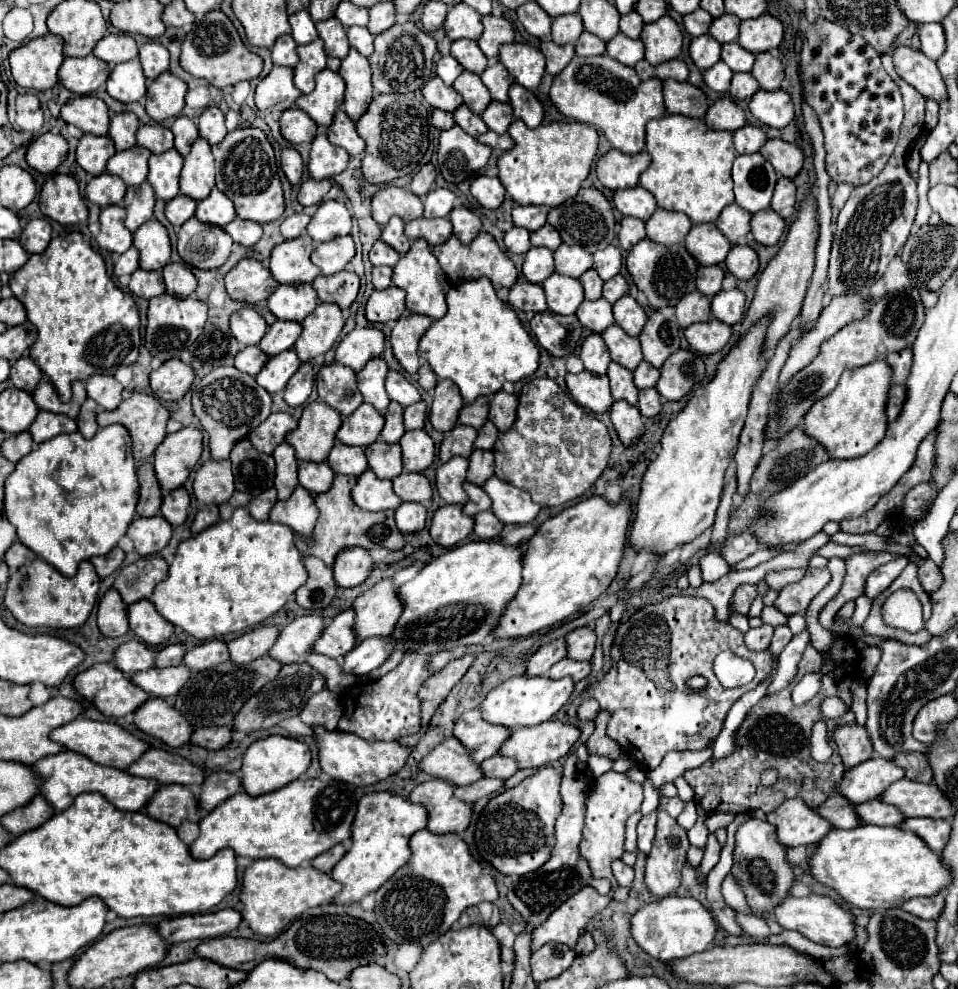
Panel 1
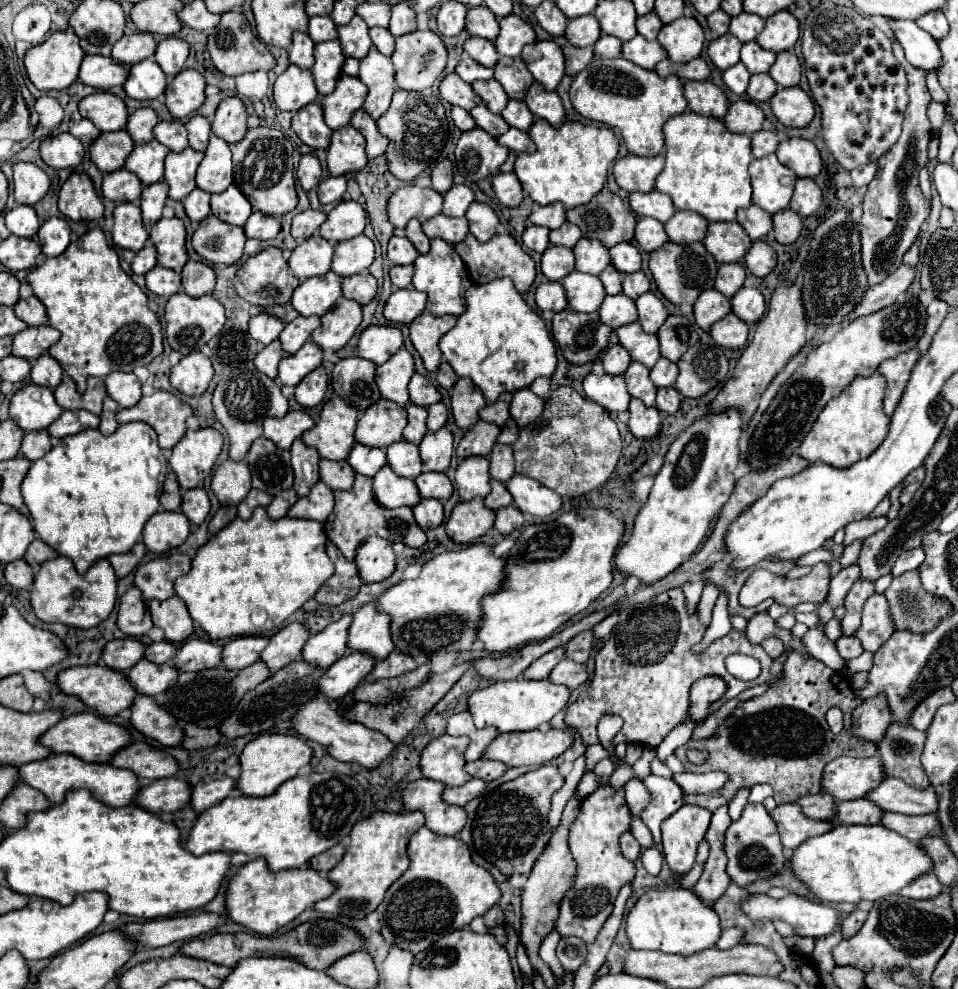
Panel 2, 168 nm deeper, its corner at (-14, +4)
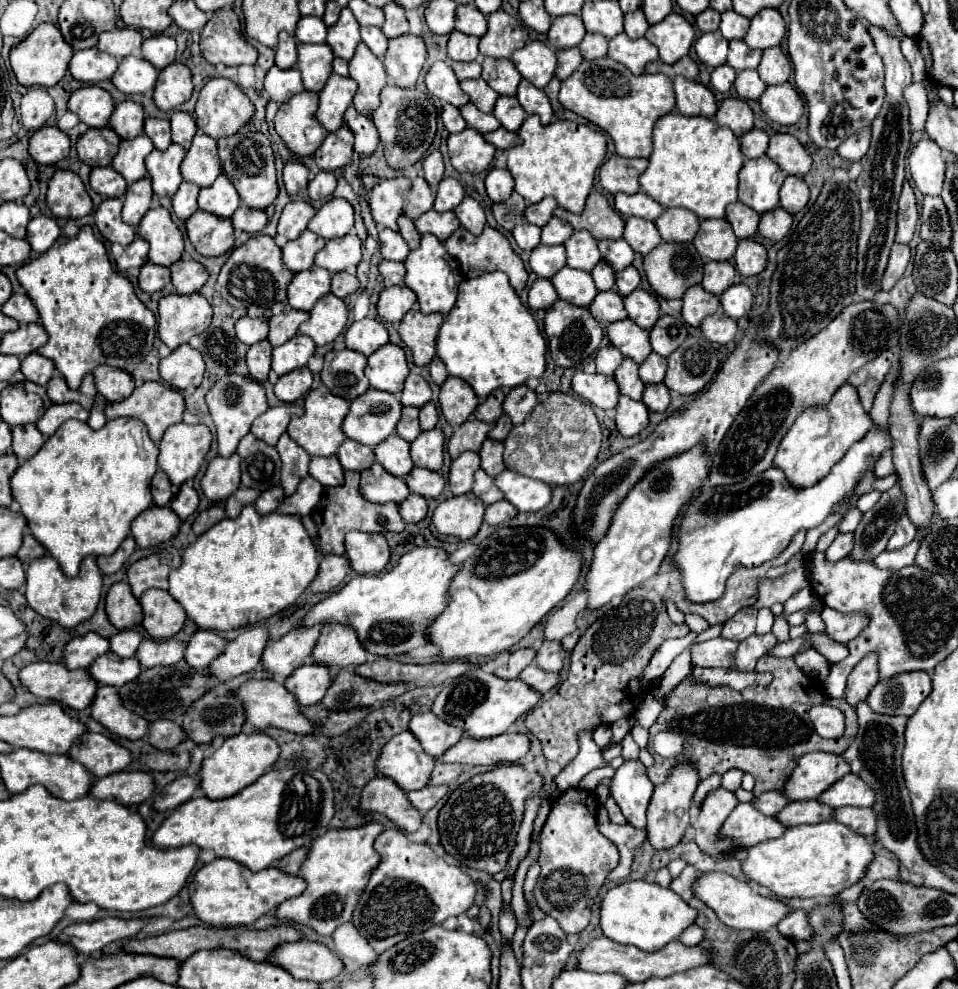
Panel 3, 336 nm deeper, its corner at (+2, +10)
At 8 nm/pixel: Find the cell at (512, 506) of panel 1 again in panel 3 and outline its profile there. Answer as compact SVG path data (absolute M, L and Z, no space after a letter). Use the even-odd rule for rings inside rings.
M504 469L500 475L496 475L494 483L518 511L540 511L550 503L552 497L550 485L544 485L542 481L524 477L510 469Z

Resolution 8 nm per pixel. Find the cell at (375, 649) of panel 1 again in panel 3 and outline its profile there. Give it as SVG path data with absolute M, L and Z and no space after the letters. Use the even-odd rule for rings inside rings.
M306 663L300 669L296 669L284 681L284 685L292 689L292 693L296 693L296 699L300 701L300 705L312 705L322 701L332 681L334 681L334 671L328 669L328 665Z

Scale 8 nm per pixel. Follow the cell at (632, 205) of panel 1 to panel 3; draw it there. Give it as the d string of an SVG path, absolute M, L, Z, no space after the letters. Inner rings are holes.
M638 191L634 195L628 193L616 193L616 211L626 215L626 217L642 217L648 221L654 221L662 213L662 205L656 203L652 197L646 193Z

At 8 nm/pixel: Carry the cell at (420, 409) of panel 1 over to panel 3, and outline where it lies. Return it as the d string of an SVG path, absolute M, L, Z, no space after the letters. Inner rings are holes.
M430 401L424 407L420 407L420 427L428 431L436 427L436 423L438 423L438 411L436 411L436 405Z

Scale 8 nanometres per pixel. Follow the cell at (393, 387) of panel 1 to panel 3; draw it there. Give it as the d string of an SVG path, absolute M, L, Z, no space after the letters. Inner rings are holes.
M410 373L404 381L404 389L400 393L400 401L402 405L412 405L412 407L422 407L430 401L432 391L430 385L424 381L424 377Z

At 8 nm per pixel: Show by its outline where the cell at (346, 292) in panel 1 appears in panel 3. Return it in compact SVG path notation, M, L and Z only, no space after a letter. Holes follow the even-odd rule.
M340 271L340 273L334 273L332 275L332 293L336 297L348 297L352 293L356 293L360 287L358 283L358 277L352 273L352 271Z

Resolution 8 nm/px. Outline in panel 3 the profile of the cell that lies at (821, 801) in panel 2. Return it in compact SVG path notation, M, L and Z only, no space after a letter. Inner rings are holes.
M770 791L770 793L762 793L760 799L754 799L754 805L770 815L778 815L778 811L782 811L784 805L788 805L788 797L780 791Z

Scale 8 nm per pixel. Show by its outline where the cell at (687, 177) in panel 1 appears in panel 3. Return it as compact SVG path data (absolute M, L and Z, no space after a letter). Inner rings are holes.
M672 111L656 121L652 139L654 149L646 171L640 175L644 193L662 207L684 207L700 219L724 217L726 205L738 199L738 171L744 163L736 135L712 119L686 117Z

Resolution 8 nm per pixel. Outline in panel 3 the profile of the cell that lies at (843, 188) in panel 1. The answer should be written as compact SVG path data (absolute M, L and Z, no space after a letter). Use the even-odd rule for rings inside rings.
M866 129L864 133L854 133L852 137L848 137L848 141L844 141L844 145L840 145L838 155L848 163L856 163L866 155L868 145L870 145L870 129Z

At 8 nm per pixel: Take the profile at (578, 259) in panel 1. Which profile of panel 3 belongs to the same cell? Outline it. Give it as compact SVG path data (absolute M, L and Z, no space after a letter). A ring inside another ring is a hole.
M574 231L572 237L564 243L564 247L568 255L566 265L572 269L592 271L594 265L602 259L596 247L596 239L592 239L588 231Z

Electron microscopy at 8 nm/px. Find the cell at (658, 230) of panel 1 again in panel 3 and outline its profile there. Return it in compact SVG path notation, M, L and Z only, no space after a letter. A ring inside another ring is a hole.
M664 209L664 213L654 221L662 241L674 241L674 243L686 243L692 241L698 231L698 217L688 209Z

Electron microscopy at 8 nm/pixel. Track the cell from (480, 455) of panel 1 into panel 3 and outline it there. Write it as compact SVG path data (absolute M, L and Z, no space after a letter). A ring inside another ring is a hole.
M486 439L482 449L480 449L480 459L482 459L482 469L490 475L490 477L496 477L500 471L504 471L504 461L502 461L502 451L504 451L504 445L500 441L494 441L494 439Z

